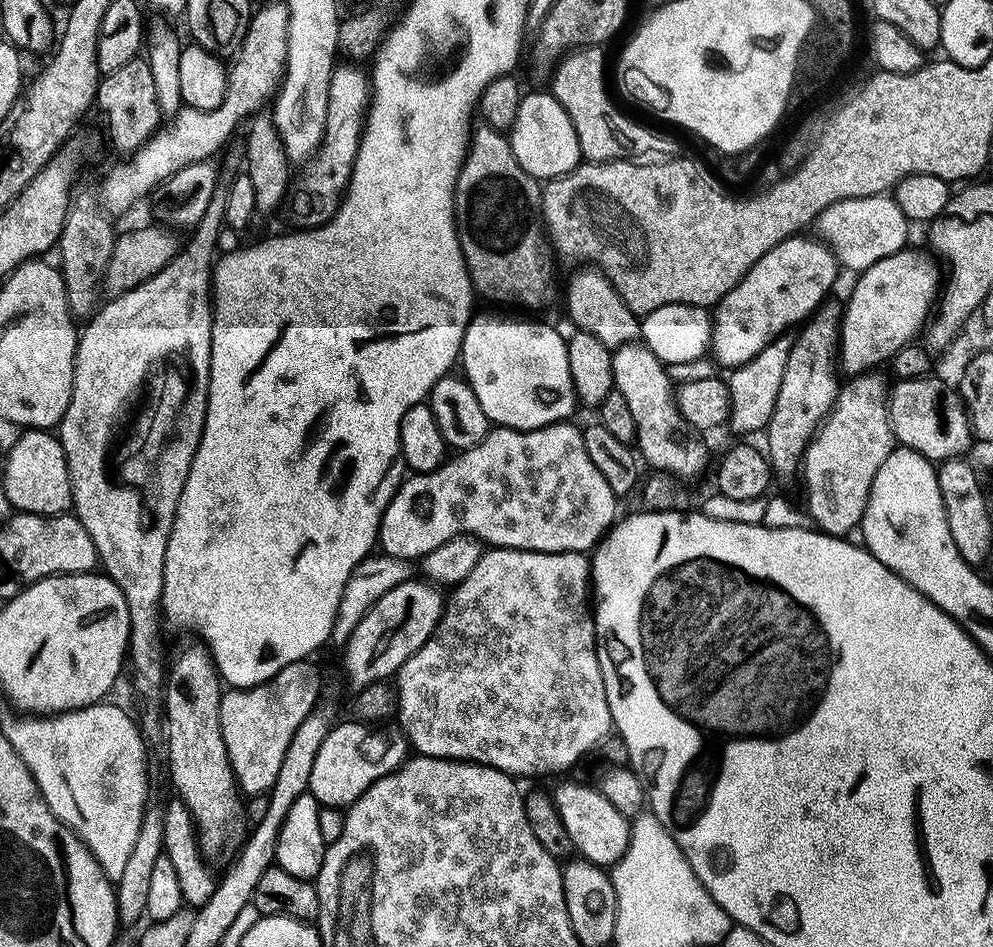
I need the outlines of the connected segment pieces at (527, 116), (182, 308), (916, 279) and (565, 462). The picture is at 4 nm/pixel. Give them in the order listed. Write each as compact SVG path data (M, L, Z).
M551 91L532 92L523 97L517 110L517 117L510 129L512 153L518 158L518 166L535 180L547 182L574 171L582 162L578 134L570 114L562 110Z
M224 182L217 183L214 194L210 198L210 206L206 206L206 214L202 214L202 218L196 223L195 228L191 229L189 240L183 241L182 247L177 252L176 257L169 262L165 268L158 270L158 274L154 274L154 278L150 278L146 282L142 282L138 286L134 286L134 290L130 290L121 296L113 296L107 301L108 305L97 307L96 311L92 313L88 324L83 325L82 331L79 333L76 342L76 365L74 366L74 386L72 387L72 397L70 398L70 406L66 410L66 414L60 419L58 425L58 435L60 437L60 445L66 454L66 466L70 470L70 482L72 483L72 508L74 514L82 522L82 526L86 526L86 534L90 534L90 538L96 547L96 555L99 563L102 565L103 575L108 576L118 586L118 590L122 590L122 594L126 598L126 606L130 610L130 634L128 635L128 654L126 657L127 663L132 664L130 670L132 691L136 696L140 695L140 700L144 704L149 704L150 707L159 709L162 704L162 697L166 687L166 656L164 660L164 648L160 642L160 624L162 625L162 609L160 606L160 599L162 598L162 586L164 585L164 567L166 566L166 542L170 538L170 530L174 522L174 514L178 510L178 502L182 498L182 490L186 486L186 478L190 474L190 466L194 462L194 454L198 450L198 442L204 433L204 419L206 418L206 406L208 405L208 379L210 378L210 350L212 349L212 310L214 307L213 301L210 299L210 285L212 283L212 270L218 259L218 249L216 243L218 242L219 234L225 226L226 204L228 196L229 185Z
M903 250L890 254L880 261L871 261L868 267L855 277L857 278L856 285L853 286L852 293L848 296L848 305L845 303L842 308L838 349L839 367L843 371L845 368L849 377L875 369L877 367L875 364L880 364L883 360L884 363L891 361L896 352L911 345L923 333L933 315L934 305L937 303L938 293L942 288L941 265L927 251L925 252Z
M561 422L551 424L545 428L535 428L529 432L523 432L517 428L496 426L489 431L486 438L482 438L482 442L478 442L478 446L457 451L453 455L456 456L453 460L452 457L445 459L444 463L435 468L433 472L417 472L409 475L401 483L400 489L392 496L391 502L389 502L382 514L380 535L378 537L379 551L385 556L416 562L426 554L430 554L430 550L445 547L449 542L456 540L460 536L471 536L493 548L517 548L520 551L576 551L585 554L591 553L596 545L604 539L608 529L618 519L618 513L616 513L618 498L614 494L614 490L610 490L610 485L606 483L606 478L602 478L602 473L598 471L598 466L594 466L590 454L586 454L584 433L579 427L576 429L574 425L575 423L572 422Z

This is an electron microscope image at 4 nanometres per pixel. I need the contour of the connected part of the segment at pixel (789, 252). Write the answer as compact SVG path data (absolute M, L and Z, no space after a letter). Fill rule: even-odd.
M797 234L778 242L778 246L762 254L751 270L715 305L711 313L710 356L724 370L750 362L758 350L766 350L770 342L803 325L825 303L827 296L824 295L836 284L836 270L838 263L835 254L819 238L811 240L808 234Z

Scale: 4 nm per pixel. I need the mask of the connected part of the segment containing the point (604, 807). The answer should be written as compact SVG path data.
M560 784L556 788L556 792L554 791L554 803L562 818L562 826L566 826L566 834L570 834L573 849L583 859L601 866L613 866L619 862L631 840L630 820L629 817L618 814L618 810L614 810L614 806L610 806L610 802L606 802L599 787L587 788L584 784Z

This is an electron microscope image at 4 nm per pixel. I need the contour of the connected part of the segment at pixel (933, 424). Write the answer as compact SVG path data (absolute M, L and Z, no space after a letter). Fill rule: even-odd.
M935 374L913 380L897 379L891 385L887 405L895 443L922 454L927 460L943 462L963 457L964 451L974 444L964 399L957 389L946 386Z

